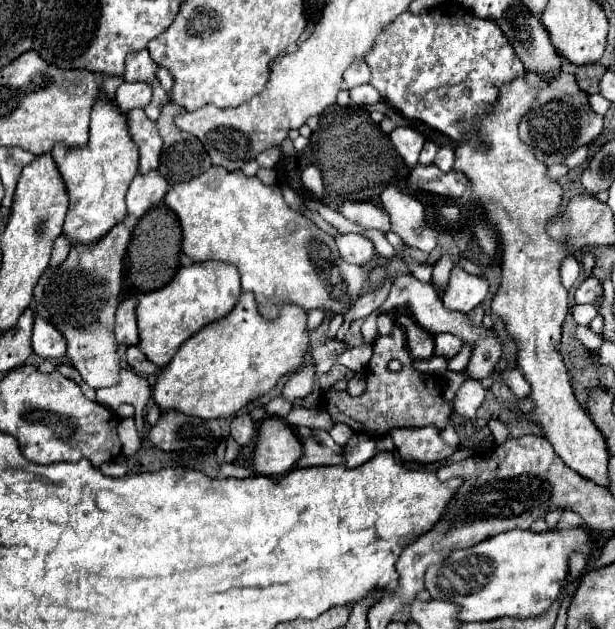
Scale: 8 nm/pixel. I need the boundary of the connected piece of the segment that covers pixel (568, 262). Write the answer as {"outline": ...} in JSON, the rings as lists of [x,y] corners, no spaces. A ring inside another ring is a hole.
{"outline":[[[575,256],[565,258],[559,274],[561,274],[561,282],[563,282],[563,286],[565,286],[567,290],[577,282],[577,274],[579,274],[579,272],[581,272],[581,262],[579,262]]]}

